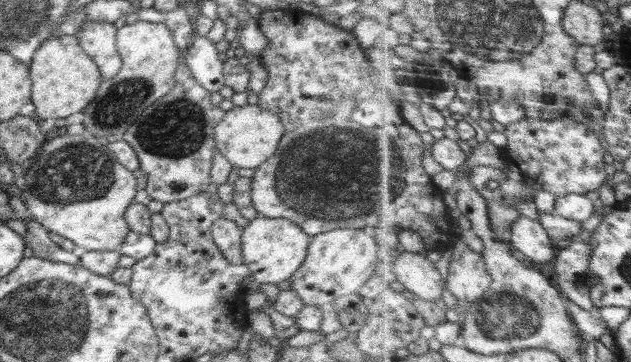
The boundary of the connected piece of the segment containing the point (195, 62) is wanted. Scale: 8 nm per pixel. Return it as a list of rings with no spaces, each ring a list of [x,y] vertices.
[[[194,34],[194,41],[185,51],[185,62],[194,79],[211,94],[217,94],[225,86],[218,49],[206,36]]]

